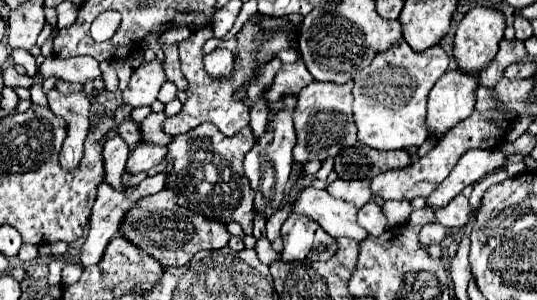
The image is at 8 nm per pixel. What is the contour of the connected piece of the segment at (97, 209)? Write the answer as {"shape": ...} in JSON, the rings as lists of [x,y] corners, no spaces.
{"shape":[[[162,171],[162,173],[158,173],[158,175],[148,175],[140,185],[136,185],[136,187],[130,187],[128,191],[114,191],[112,187],[108,187],[108,185],[100,185],[98,187],[98,197],[96,197],[96,203],[94,203],[94,207],[92,207],[92,217],[90,217],[90,229],[88,229],[88,237],[86,237],[86,241],[84,241],[84,245],[82,245],[82,253],[80,253],[80,259],[78,259],[78,263],[82,265],[82,267],[90,267],[90,265],[96,265],[100,259],[102,259],[102,255],[104,255],[104,251],[106,251],[106,245],[108,245],[108,241],[118,233],[118,225],[120,225],[120,219],[122,219],[122,215],[128,211],[128,207],[132,205],[132,203],[136,203],[136,199],[140,199],[140,197],[146,197],[146,195],[154,195],[154,193],[158,193],[158,191],[162,191],[164,187],[166,187],[166,179],[168,179],[168,173],[166,171]]]}

